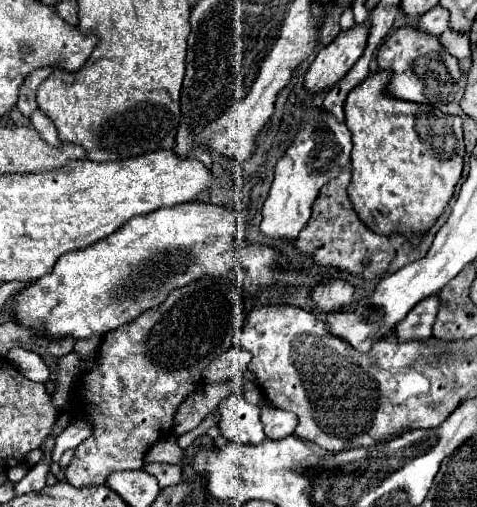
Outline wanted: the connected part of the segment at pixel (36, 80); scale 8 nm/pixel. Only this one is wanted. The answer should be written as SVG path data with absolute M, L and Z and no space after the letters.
M37 69L37 71L33 71L33 75L29 75L27 81L21 85L21 91L19 91L19 105L17 105L17 109L19 109L25 117L31 117L33 111L37 109L35 91L37 91L37 87L49 77L49 73L51 73L51 69L43 69L43 71Z

